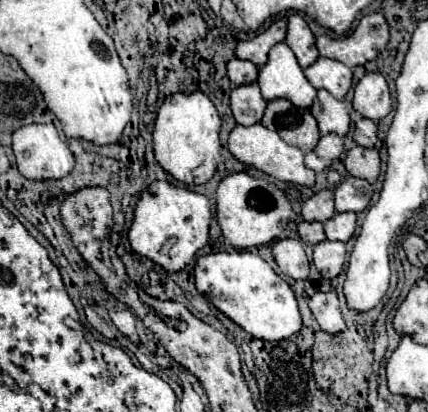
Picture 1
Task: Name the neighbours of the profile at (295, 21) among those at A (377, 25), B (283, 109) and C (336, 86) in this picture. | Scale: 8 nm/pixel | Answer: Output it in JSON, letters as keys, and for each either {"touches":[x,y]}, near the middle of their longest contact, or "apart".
{"A":{"touches":[316,47]},"B":"apart","C":{"touches":[310,63]}}

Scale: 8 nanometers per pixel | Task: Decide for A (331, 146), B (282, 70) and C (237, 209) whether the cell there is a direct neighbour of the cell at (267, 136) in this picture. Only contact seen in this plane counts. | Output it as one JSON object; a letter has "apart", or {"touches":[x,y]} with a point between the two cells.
{"A":{"touches":[307,166]},"B":"apart","C":{"touches":[271,179]}}

